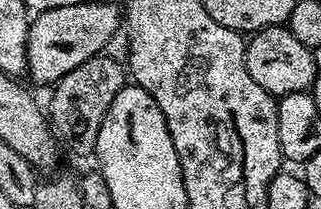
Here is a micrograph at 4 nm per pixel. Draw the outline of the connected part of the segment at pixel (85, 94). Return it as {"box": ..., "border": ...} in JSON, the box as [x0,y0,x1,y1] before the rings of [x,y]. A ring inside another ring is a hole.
{"box":[48,52,128,154],"border":[[[103,52],[89,58],[80,68],[72,68],[58,82],[53,83],[52,90],[54,95],[50,98],[50,110],[48,106],[48,121],[57,137],[63,143],[66,142],[78,154],[94,154],[96,148],[96,136],[100,136],[100,124],[104,124],[104,116],[108,108],[112,108],[112,100],[116,100],[116,92],[120,92],[128,85],[128,70],[125,65],[122,66],[114,58],[109,58],[109,53]]]}

